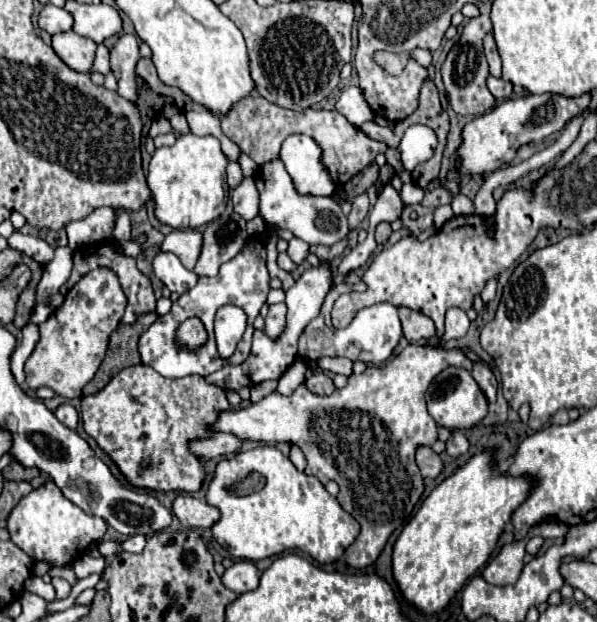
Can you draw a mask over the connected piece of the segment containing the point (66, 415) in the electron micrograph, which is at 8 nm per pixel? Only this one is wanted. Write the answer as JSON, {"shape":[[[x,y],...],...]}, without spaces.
{"shape":[[[61,404],[61,406],[55,410],[55,416],[57,416],[57,420],[63,422],[67,428],[77,430],[79,414],[77,414],[77,410],[75,410],[71,404]]]}

